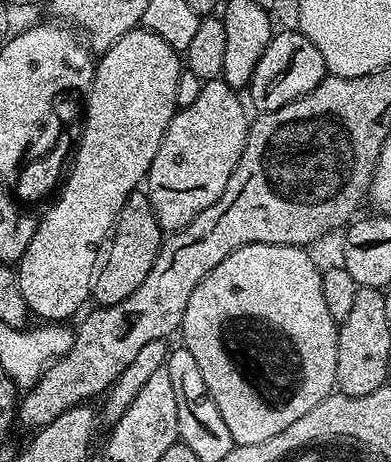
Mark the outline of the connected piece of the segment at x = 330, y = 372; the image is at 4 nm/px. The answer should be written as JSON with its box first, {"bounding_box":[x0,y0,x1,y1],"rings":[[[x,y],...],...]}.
{"bounding_box":[179,243,338,445],"rings":[[[255,243],[239,247],[234,253],[229,253],[215,271],[211,271],[191,291],[191,299],[187,299],[187,307],[183,315],[183,323],[179,330],[182,337],[183,348],[191,351],[199,362],[199,371],[203,375],[203,383],[207,383],[207,391],[211,399],[215,399],[215,407],[219,407],[219,415],[223,415],[223,423],[227,423],[227,431],[231,431],[234,445],[258,445],[275,435],[279,435],[295,419],[300,419],[311,411],[324,397],[334,392],[337,384],[337,331],[338,322],[331,319],[327,312],[327,302],[323,300],[323,283],[321,282],[321,269],[319,265],[309,258],[310,250],[299,245],[268,245]]]}

